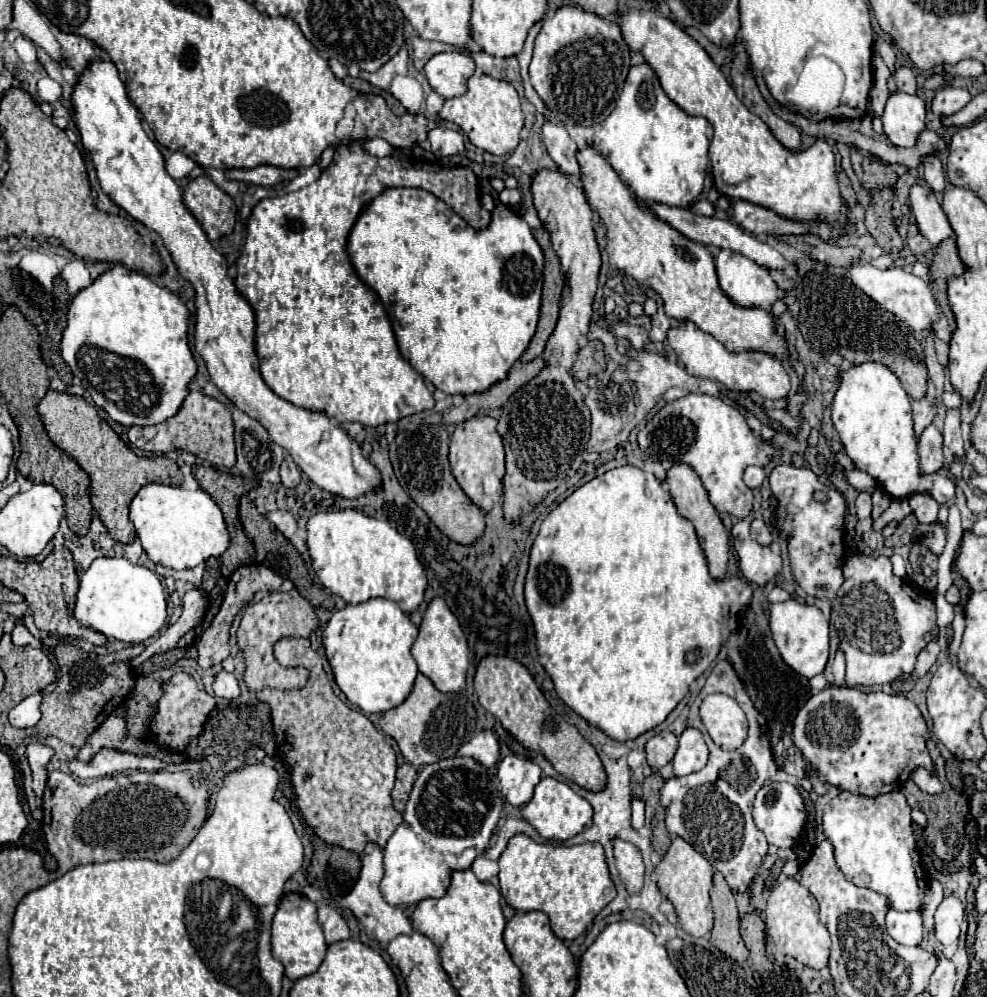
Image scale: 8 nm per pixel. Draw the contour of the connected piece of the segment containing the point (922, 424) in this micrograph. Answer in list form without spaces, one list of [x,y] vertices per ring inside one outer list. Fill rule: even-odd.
[[[926,395],[922,401],[912,401],[912,417],[914,417],[914,433],[920,435],[934,419],[936,403],[932,395]]]

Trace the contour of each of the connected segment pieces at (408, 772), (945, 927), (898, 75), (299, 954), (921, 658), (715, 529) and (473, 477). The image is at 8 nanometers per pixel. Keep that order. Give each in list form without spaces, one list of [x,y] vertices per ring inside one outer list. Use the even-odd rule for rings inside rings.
[[[402,763],[396,771],[396,783],[394,783],[394,789],[392,789],[392,801],[394,801],[394,809],[396,811],[404,811],[406,807],[406,801],[408,801],[408,795],[414,787],[414,781],[416,781],[416,775],[418,771],[410,765],[410,763]]]
[[[956,895],[944,897],[934,913],[934,935],[942,945],[954,945],[964,919],[964,903]]]
[[[896,67],[892,77],[894,77],[900,91],[916,93],[916,77],[914,77],[914,71],[910,67]]]
[[[286,893],[280,899],[272,921],[272,955],[284,965],[286,977],[296,981],[300,977],[314,973],[320,967],[326,949],[328,945],[316,919],[316,903],[312,903],[302,893]]]
[[[928,641],[928,645],[918,653],[918,661],[916,661],[916,675],[926,675],[928,669],[934,665],[936,657],[940,653],[940,647],[938,647],[938,641]]]
[[[676,463],[670,471],[668,471],[668,487],[670,487],[670,495],[676,503],[676,511],[678,515],[686,517],[698,535],[700,547],[706,553],[706,561],[708,561],[708,569],[712,579],[722,581],[726,577],[726,565],[728,565],[728,557],[730,557],[730,539],[728,539],[728,531],[724,529],[720,517],[716,515],[716,509],[712,507],[712,503],[708,501],[708,493],[700,481],[700,477],[694,473],[694,469],[690,469],[684,463]]]
[[[482,415],[472,417],[460,425],[456,425],[452,439],[450,439],[450,467],[452,475],[456,477],[462,491],[482,509],[490,511],[498,501],[502,493],[502,477],[504,477],[504,447],[502,439],[496,431],[496,419]]]

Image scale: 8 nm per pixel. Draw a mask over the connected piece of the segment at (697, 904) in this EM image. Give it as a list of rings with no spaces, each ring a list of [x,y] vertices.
[[[680,837],[672,841],[668,853],[656,867],[656,881],[658,881],[660,893],[672,901],[672,905],[676,907],[680,927],[692,937],[704,937],[712,929],[714,919],[712,919],[712,907],[710,907],[710,895],[708,895],[712,887],[712,873],[714,873],[712,865],[690,843],[686,843]]]

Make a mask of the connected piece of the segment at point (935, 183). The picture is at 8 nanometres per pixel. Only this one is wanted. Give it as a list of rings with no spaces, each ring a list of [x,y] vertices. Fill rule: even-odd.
[[[926,155],[922,159],[922,167],[924,167],[924,179],[932,187],[932,191],[936,191],[936,193],[944,191],[944,187],[946,187],[946,175],[944,175],[940,157]]]

